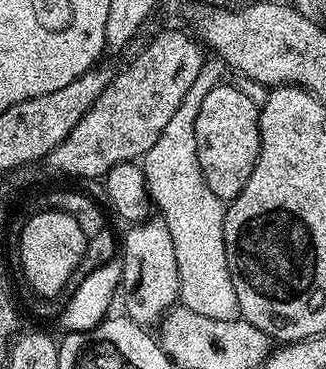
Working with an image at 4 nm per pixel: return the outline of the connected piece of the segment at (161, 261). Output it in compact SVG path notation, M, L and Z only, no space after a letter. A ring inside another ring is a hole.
M147 219L141 223L134 223L120 241L120 260L122 262L121 292L126 292L125 316L143 327L157 326L162 318L179 304L178 288L180 275L176 267L176 247L172 247L172 235L161 219Z

